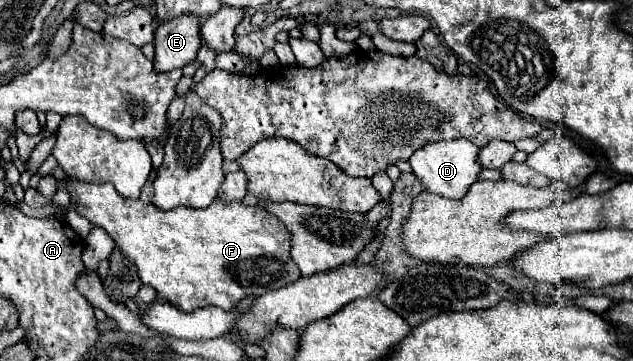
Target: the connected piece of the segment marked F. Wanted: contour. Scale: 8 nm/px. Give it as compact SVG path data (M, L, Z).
M71 180L71 182L67 184L67 190L69 190L71 198L79 200L79 202L77 202L79 214L85 216L85 218L87 218L89 222L93 222L95 226L105 228L107 234L115 240L115 246L117 246L129 260L135 262L137 272L139 272L143 284L153 286L153 288L157 290L157 298L167 300L167 302L175 304L177 308L181 308L181 310L185 310L185 312L191 312L191 310L195 310L195 308L205 308L205 306L217 306L217 308L223 308L225 312L229 312L229 310L235 310L235 306L237 306L243 298L247 298L247 296L261 296L261 294L265 294L265 292L269 292L269 290L283 288L283 286L293 284L295 280L301 278L301 272L299 272L299 268L295 266L295 262L293 262L293 258L291 258L291 254L289 254L289 250L291 250L291 232L289 232L273 214L269 214L269 212L267 212L265 208L261 208L261 206L255 206L255 208L253 208L253 206L245 206L245 204L241 204L241 202L239 202L239 204L223 204L221 200L215 200L211 206L207 206L207 208L203 208L203 210L197 210L197 208L173 208L173 210L169 210L169 212L163 212L163 210L153 208L153 204L145 204L143 200L133 200L133 198L117 196L117 192L115 192L115 188L113 188L111 182L105 182L105 184L85 184L85 182Z

